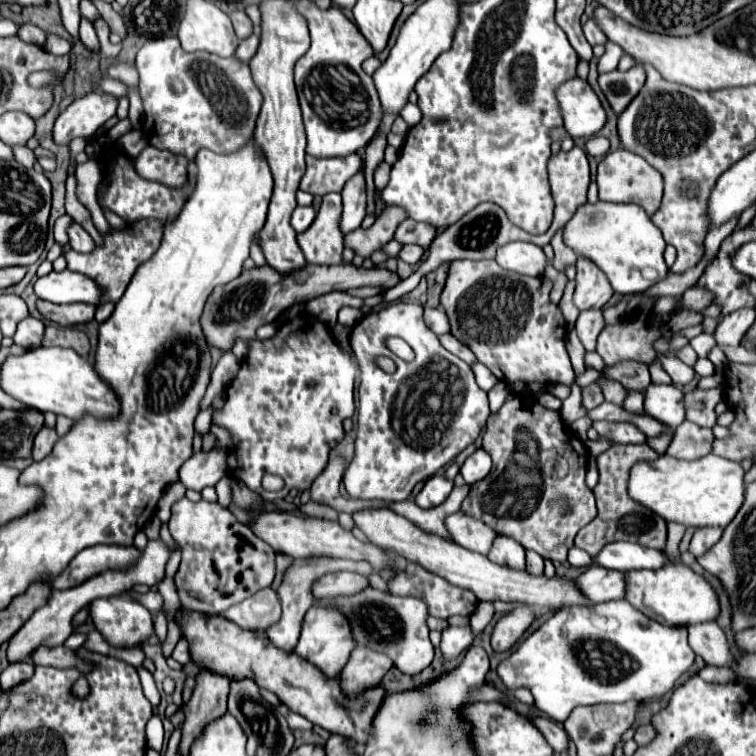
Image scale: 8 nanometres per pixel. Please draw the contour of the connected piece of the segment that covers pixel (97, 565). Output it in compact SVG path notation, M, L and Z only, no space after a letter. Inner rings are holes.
M91 546L79 552L73 562L53 580L55 590L69 590L71 586L79 586L87 578L101 574L103 570L115 570L115 566L127 566L127 562L135 562L141 550L135 546Z

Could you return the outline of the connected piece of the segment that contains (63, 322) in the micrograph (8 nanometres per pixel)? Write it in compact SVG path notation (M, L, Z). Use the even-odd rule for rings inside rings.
M37 300L37 310L41 312L43 318L59 324L59 326L77 326L77 324L87 324L95 316L95 308L85 302L77 304L51 304L45 300Z

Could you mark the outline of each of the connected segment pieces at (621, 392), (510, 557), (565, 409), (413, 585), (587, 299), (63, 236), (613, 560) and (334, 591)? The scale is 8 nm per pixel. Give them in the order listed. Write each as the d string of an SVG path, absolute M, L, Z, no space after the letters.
M601 374L601 378L599 378L599 386L601 386L603 396L605 396L605 400L607 400L607 402L623 404L623 398L625 398L625 388L623 388L621 384L611 382L611 380L603 378L603 374Z
M497 536L487 558L491 558L491 562L499 566L511 566L513 570L525 568L525 548L507 536Z
M573 382L571 386L571 396L567 400L563 400L563 406L561 406L561 416L567 424L575 422L577 418L583 418L587 414L587 410L583 410L583 404L581 404L581 386L577 382Z
M413 562L407 564L403 574L397 574L397 578L389 582L389 592L423 600L429 608L429 614L443 620L455 614L471 616L477 608L475 594L451 586L445 578L431 574Z
M577 258L577 288L573 302L579 310L603 308L613 296L613 288L607 282L607 276L587 258Z
M64 214L56 220L53 227L53 235L56 243L61 245L68 243L67 228L72 221L73 219L68 214Z
M613 542L605 546L599 556L597 564L603 568L613 568L619 572L625 570L653 570L665 566L669 560L661 550L651 550L647 546L635 546L631 542Z
M335 572L325 574L315 582L313 594L315 598L335 598L339 594L357 594L359 590L363 590L363 586L369 586L369 580L365 580L361 574Z

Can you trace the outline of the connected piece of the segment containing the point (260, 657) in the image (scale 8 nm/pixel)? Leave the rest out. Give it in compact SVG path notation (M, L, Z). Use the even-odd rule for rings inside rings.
M179 608L175 614L175 622L181 628L181 636L189 642L189 654L193 664L213 674L225 676L229 680L255 680L259 688L273 692L281 704L289 710L305 716L313 724L347 738L353 738L357 744L365 744L371 736L371 722L385 698L383 686L375 686L375 690L367 690L363 698L343 698L343 690L339 688L339 676L327 678L317 666L299 658L295 652L287 654L271 644L265 632L243 630L235 622L223 616L209 616L203 612L189 612Z

